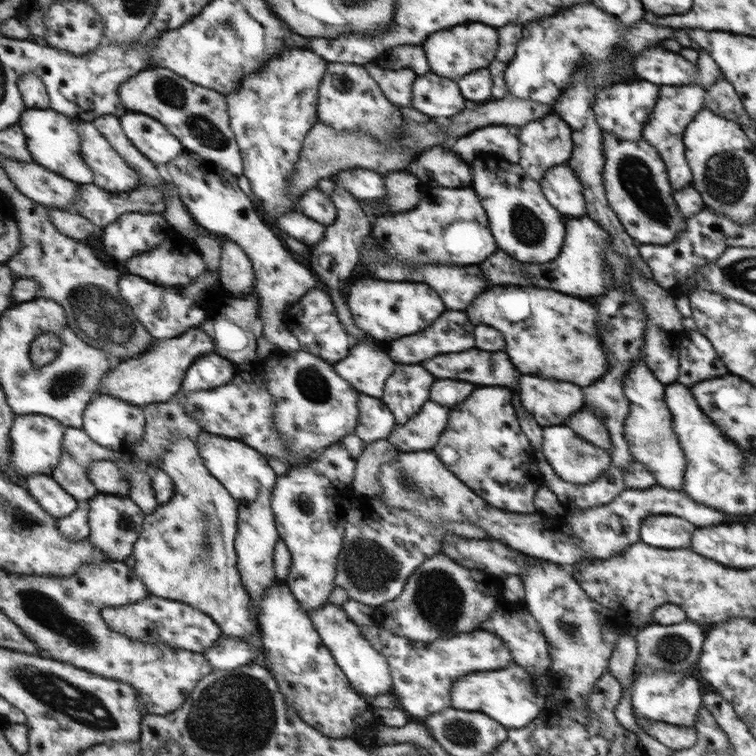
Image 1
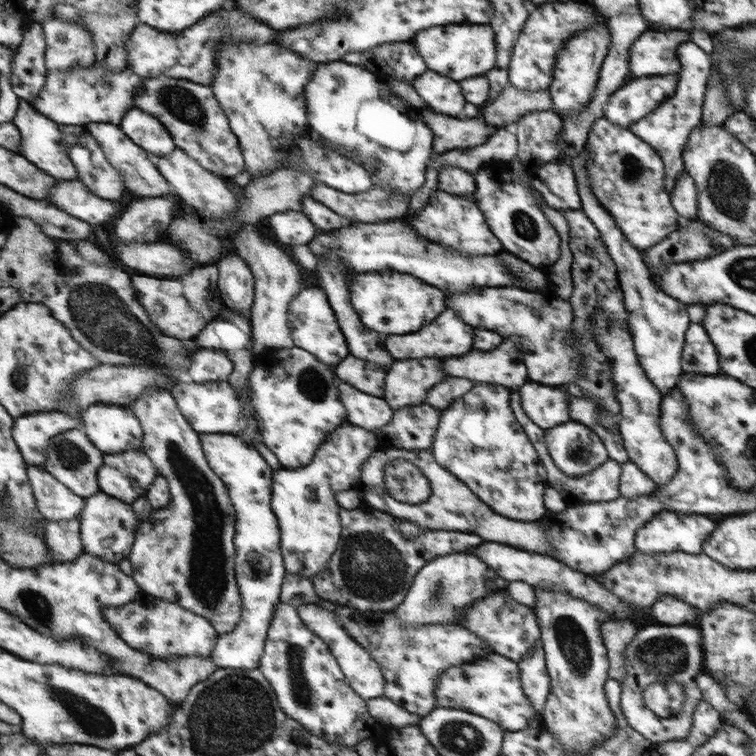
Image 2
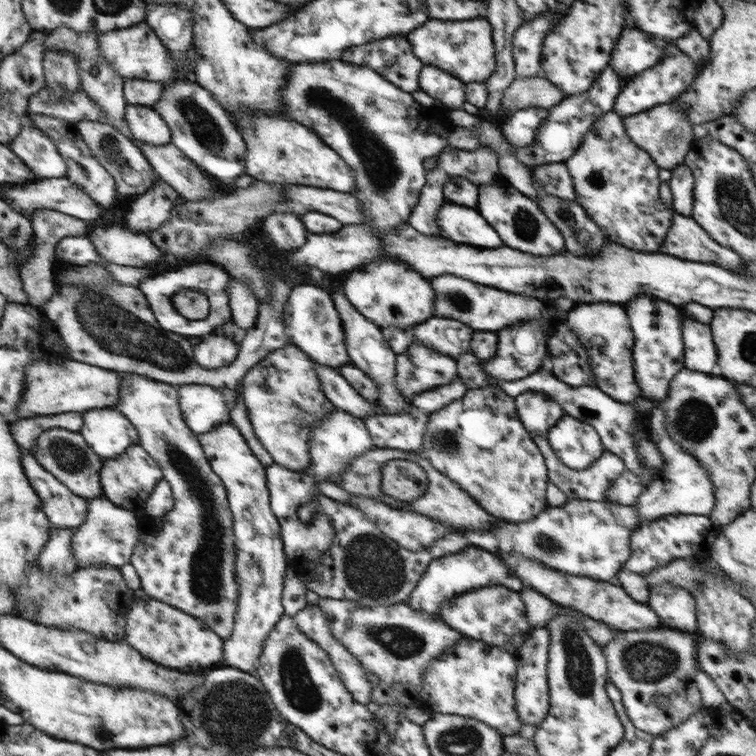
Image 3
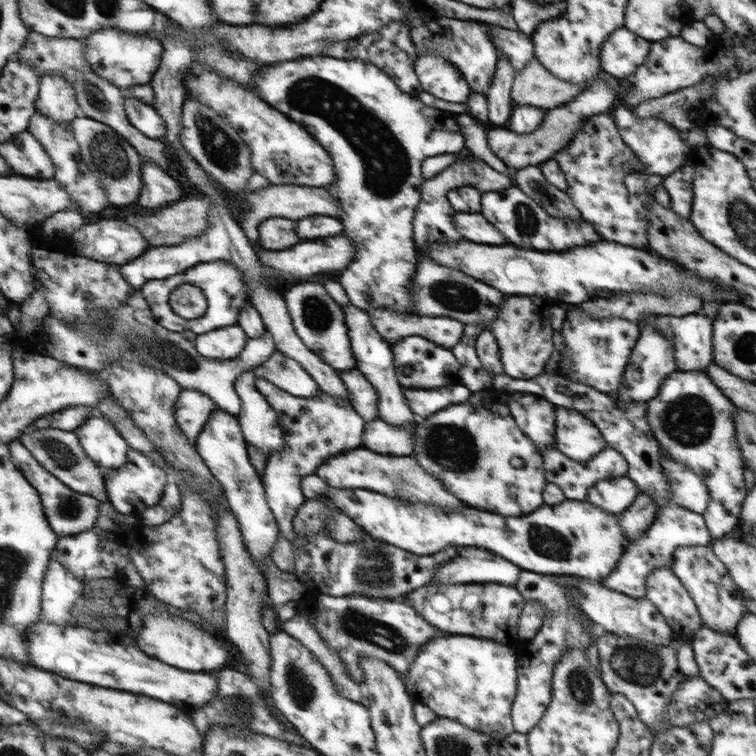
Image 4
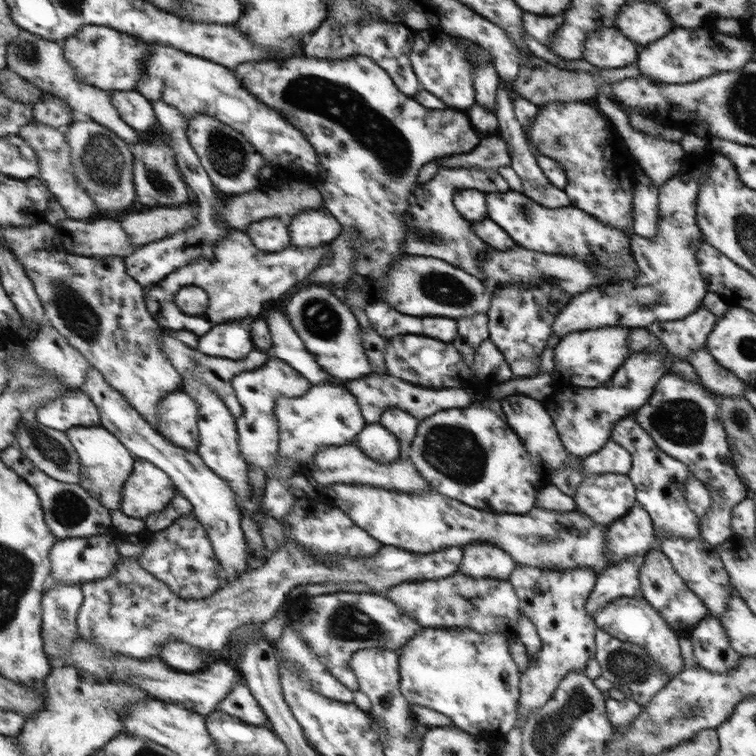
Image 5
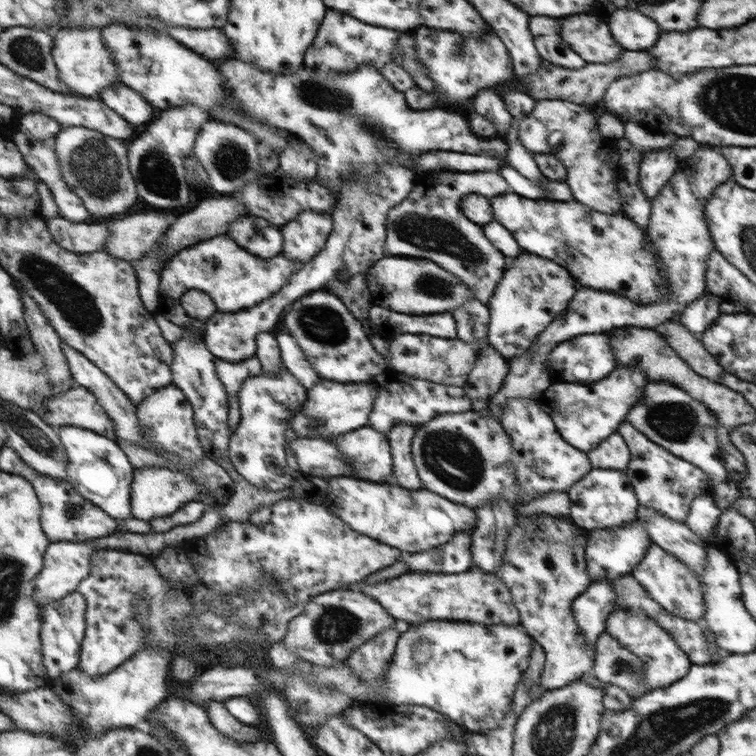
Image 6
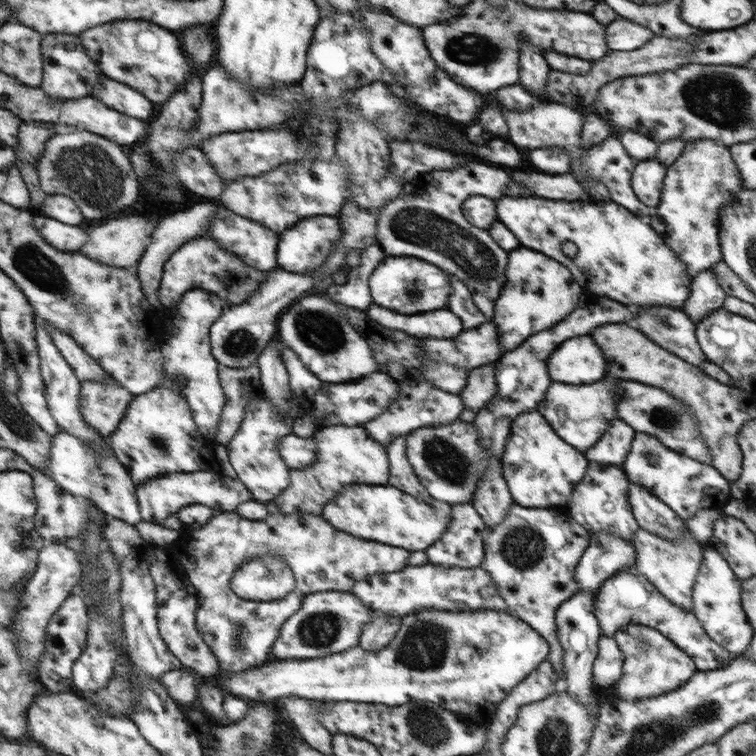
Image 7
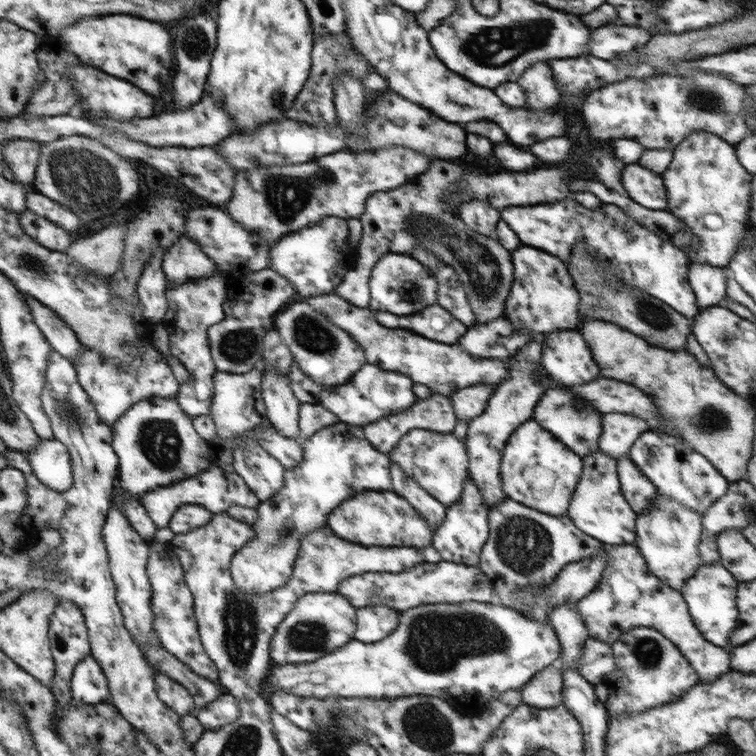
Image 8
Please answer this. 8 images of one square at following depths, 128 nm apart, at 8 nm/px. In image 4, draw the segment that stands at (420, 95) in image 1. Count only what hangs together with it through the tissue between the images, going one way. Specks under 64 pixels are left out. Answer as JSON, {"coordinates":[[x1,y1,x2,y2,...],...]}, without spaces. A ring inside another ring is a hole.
{"coordinates":[[418,54,414,63,414,74,423,91,445,102,466,102,470,88,461,74,445,58,429,54]]}

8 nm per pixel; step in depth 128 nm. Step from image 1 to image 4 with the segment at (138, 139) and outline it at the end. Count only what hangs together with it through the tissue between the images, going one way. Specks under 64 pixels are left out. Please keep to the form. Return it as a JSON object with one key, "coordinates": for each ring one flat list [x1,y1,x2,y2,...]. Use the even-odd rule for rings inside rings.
{"coordinates":[[127,92,125,110,133,126,136,126,145,136,155,140,165,139,168,134,168,126,154,104,141,102,131,92]]}

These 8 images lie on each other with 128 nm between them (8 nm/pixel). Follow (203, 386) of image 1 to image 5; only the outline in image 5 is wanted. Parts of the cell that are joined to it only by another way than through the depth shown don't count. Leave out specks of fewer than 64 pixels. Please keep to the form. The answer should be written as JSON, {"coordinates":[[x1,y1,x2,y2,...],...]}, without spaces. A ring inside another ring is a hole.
{"coordinates":[[247,316,233,320,231,324,215,324,197,339,196,349,207,356,220,357,231,361,243,358,254,344,249,331,255,317]]}

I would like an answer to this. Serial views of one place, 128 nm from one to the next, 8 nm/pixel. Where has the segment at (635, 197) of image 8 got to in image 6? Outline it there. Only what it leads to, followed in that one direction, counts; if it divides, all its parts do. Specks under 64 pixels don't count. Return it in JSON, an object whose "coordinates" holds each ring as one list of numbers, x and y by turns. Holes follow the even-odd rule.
{"coordinates":[[669,148,642,153,637,172,639,189,647,199,654,200,678,167,679,161]]}

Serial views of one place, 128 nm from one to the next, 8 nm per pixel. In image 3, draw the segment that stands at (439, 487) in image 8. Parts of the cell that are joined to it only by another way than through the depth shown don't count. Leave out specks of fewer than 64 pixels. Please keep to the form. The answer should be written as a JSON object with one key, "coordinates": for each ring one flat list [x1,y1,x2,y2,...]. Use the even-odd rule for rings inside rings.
{"coordinates":[[489,384,477,390,469,390,463,398,430,413,428,418,425,442,418,453,429,461,439,474,453,480,481,508,485,508,487,513,505,521,527,522,547,508,547,465,516,414,515,398,505,394,499,385]]}

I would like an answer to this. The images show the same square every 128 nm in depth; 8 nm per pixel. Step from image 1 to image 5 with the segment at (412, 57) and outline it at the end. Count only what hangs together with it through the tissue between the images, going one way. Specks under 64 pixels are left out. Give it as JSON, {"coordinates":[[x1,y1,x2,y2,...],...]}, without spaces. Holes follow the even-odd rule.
{"coordinates":[[327,15,325,20,315,29,315,32,307,36,301,49,303,56,316,59,339,60,348,59,353,55,368,56,391,76,397,90,411,97,419,90,419,81,413,74,408,59,413,42,412,32,402,23,384,23,369,19,357,20,357,22,349,22,345,26,339,26,339,22,331,20]]}

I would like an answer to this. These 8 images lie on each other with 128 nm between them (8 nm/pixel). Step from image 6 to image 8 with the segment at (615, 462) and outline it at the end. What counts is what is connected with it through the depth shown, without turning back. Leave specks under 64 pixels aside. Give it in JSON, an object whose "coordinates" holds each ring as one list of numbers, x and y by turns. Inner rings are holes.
{"coordinates":[[616,413,603,415,603,429,597,450,611,459,625,457,633,442,649,430,643,419]]}

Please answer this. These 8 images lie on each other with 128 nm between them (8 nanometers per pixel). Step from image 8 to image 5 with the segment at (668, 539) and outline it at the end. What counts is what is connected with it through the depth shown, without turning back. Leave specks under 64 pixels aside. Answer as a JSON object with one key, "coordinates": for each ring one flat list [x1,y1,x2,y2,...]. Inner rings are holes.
{"coordinates":[[649,551,639,570,639,587,642,598,661,615,661,618,676,633,689,633,694,626,708,615,707,608,679,578,669,560,660,551]]}

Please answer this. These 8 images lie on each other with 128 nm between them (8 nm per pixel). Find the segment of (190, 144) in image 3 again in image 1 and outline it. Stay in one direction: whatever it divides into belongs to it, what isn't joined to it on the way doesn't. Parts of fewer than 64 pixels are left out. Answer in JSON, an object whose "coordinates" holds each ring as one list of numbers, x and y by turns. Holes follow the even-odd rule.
{"coordinates":[[148,68,120,85,120,98,129,111,148,114,164,123,183,144,183,150,199,155,235,176,241,174,241,158,233,140,228,106,220,91,189,82,167,68]]}

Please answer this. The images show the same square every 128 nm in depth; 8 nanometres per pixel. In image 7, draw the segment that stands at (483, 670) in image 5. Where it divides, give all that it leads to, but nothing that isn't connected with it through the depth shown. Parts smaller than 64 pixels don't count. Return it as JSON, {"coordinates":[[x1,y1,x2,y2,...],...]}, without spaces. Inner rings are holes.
{"coordinates":[[421,610,400,619,400,629,384,649,377,652,356,648,327,657,296,660,274,660,265,666,243,670,233,676,213,678,223,695,233,695,248,702,282,700,287,696,337,702,379,703,399,706,411,701,433,702,465,722,483,725,496,717,500,702,517,684,546,660,550,647,547,640,528,623,503,610]]}

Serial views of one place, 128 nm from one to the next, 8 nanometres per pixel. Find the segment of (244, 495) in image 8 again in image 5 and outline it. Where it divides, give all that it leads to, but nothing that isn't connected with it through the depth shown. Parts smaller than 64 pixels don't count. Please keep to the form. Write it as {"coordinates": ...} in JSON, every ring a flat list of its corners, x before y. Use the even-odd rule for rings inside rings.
{"coordinates":[[140,457,135,460,132,475,122,490,121,511,133,518,147,520,153,513,167,508,175,490,161,468]]}

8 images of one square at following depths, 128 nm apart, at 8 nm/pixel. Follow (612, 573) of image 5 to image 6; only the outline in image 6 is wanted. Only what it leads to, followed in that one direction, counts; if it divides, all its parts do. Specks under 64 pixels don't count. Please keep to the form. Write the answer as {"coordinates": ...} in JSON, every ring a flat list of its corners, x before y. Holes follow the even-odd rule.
{"coordinates":[[601,579,593,581,572,603,577,626,591,647,595,646,599,633,604,631,605,619,613,609,613,600,613,579]]}

